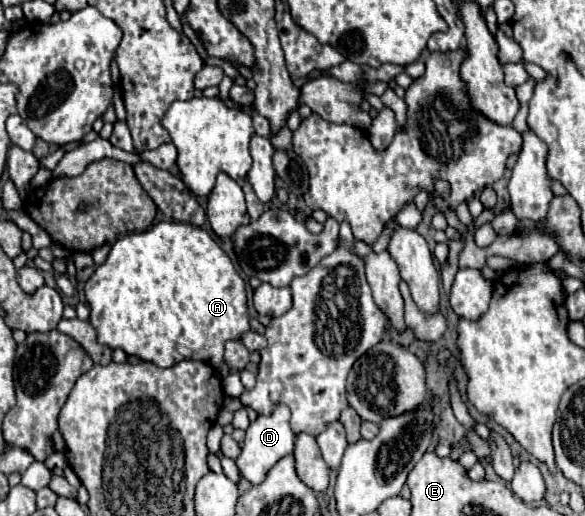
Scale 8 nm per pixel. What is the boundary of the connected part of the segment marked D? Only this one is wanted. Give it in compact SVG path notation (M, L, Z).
M277 404L269 416L259 414L257 420L251 422L251 426L247 428L247 436L243 440L243 450L241 450L241 456L237 458L237 466L243 478L247 478L251 484L259 484L263 476L267 476L269 468L273 468L283 456L293 452L295 432L289 426L289 418L291 418L289 408L285 404Z

